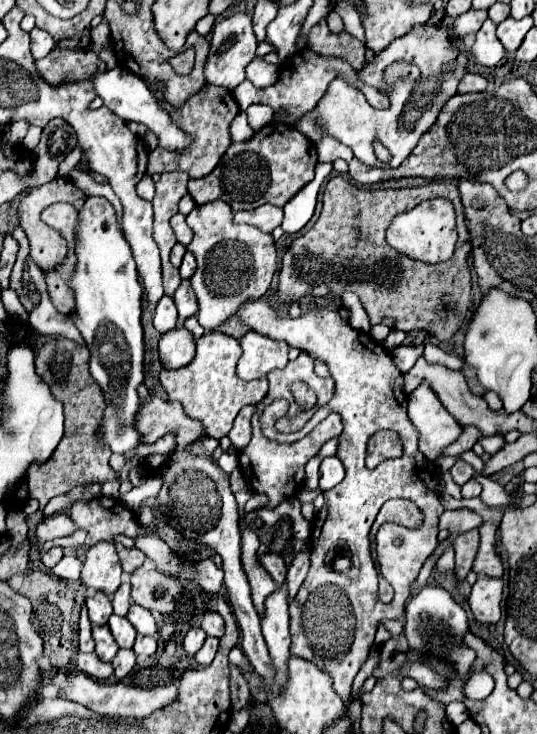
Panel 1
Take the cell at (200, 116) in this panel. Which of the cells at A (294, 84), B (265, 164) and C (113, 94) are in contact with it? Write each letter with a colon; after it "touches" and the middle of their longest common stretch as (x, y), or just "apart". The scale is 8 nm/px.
A: touches (235, 100)
B: touches (211, 171)
C: touches (174, 123)

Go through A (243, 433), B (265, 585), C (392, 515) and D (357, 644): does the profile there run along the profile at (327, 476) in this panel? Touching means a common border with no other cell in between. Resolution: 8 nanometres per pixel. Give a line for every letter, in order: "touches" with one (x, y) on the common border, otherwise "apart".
A: apart
B: apart
C: apart
D: touches (344, 474)

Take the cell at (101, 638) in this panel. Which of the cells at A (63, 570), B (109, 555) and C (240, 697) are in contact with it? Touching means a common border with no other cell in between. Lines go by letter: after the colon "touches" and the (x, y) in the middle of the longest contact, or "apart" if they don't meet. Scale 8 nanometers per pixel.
A: apart
B: apart
C: apart

